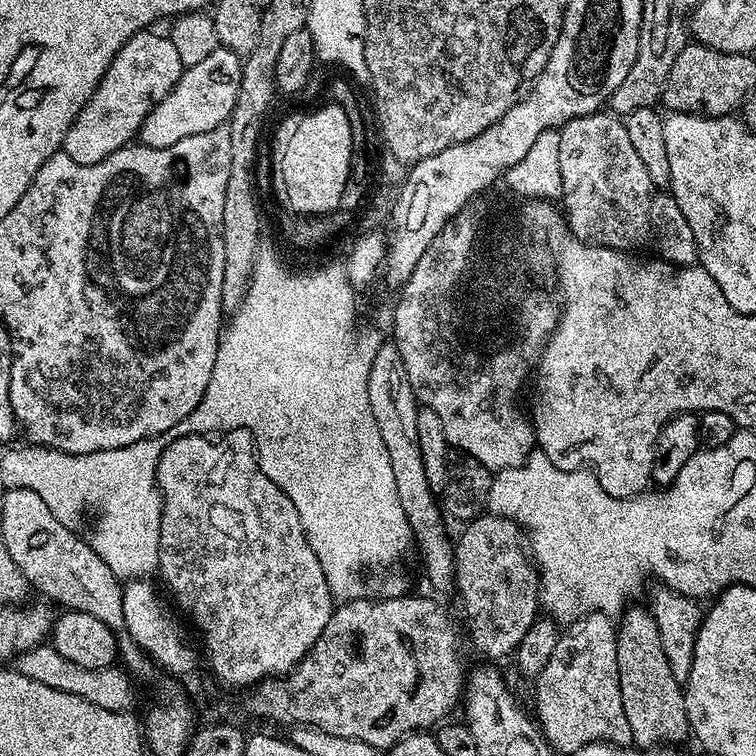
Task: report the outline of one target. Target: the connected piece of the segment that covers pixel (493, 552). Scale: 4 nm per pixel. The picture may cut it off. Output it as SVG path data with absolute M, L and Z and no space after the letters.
M480 514L477 515L476 519L467 521L463 528L464 533L461 534L460 541L457 539L454 544L456 559L455 591L458 596L464 599L464 612L468 615L468 636L472 639L473 646L484 655L485 661L500 662L503 656L511 657L515 653L519 643L522 642L522 638L525 638L526 632L530 630L532 623L538 618L538 613L536 613L536 608L538 609L538 572L533 561L526 555L525 549L523 552L522 549L516 548L519 546L520 540L522 544L522 532L515 521L502 519L501 516L491 514Z

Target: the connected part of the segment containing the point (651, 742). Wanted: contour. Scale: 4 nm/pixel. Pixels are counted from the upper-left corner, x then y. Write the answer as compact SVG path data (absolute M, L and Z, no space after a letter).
M629 607L623 613L624 622L616 631L616 657L618 658L618 678L622 694L623 727L628 727L632 735L631 743L641 750L660 748L663 744L680 744L684 735L689 735L688 715L684 709L684 693L679 681L673 678L670 664L666 662L666 654L662 650L662 638L658 634L658 626L653 615L647 609Z

